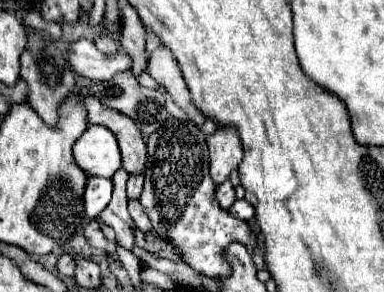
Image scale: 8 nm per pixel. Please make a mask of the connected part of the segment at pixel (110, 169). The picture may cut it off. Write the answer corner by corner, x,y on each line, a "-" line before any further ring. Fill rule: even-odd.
89,125
87,131
73,145
77,165
89,177
113,177
121,167
121,155
117,149
115,135
101,125

